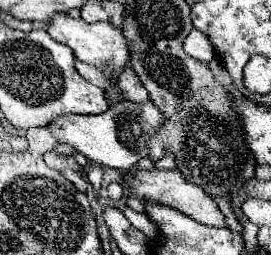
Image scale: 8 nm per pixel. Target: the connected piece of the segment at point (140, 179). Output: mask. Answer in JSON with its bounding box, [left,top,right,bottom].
[123,169,227,227]

